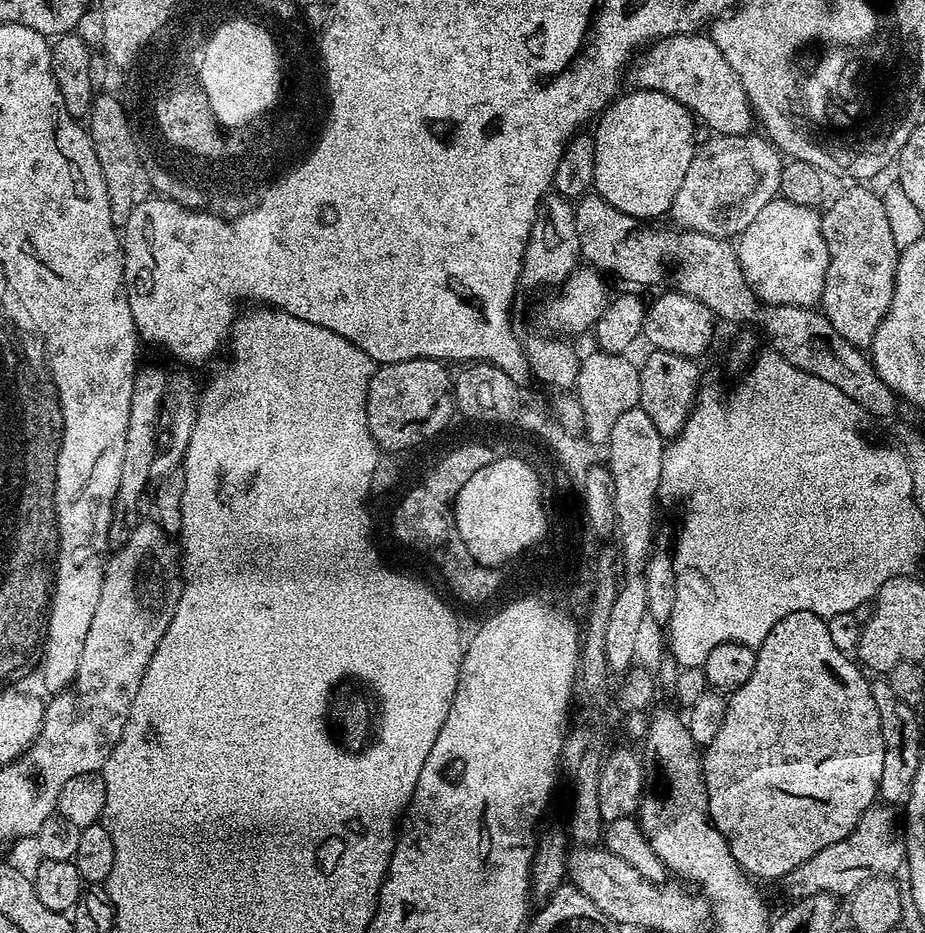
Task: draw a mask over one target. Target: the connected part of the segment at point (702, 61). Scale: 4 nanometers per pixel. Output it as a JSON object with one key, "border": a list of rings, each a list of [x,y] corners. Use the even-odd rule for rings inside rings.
{"border":[[[598,8],[591,10],[587,37],[596,36],[599,48],[606,52],[606,58],[613,60],[615,65],[624,66],[628,58],[640,56],[643,66],[637,70],[636,76],[640,79],[638,82],[641,87],[664,92],[682,102],[717,135],[745,135],[753,129],[754,113],[742,84],[711,37],[677,33],[662,38],[650,30],[644,32],[644,40],[636,40],[636,44],[623,44],[621,34],[622,15],[619,12],[604,15]]]}

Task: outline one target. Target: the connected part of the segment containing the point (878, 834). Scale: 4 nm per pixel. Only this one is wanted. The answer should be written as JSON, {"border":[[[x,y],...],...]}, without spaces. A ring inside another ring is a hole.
{"border":[[[888,806],[867,808],[849,836],[834,842],[826,850],[818,850],[818,854],[788,873],[786,883],[792,898],[809,896],[815,892],[831,892],[843,898],[855,892],[858,885],[872,876],[895,873],[895,868],[905,863],[904,842],[898,831],[897,813],[895,816],[891,811],[893,809]]]}

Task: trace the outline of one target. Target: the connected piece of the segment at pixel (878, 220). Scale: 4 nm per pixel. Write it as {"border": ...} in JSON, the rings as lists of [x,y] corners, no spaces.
{"border":[[[848,186],[841,196],[833,198],[828,209],[823,209],[820,217],[820,229],[828,251],[828,269],[820,295],[822,313],[842,339],[861,350],[871,345],[876,327],[890,306],[898,259],[898,245],[894,242],[894,234],[890,234],[890,221],[886,218],[886,206],[881,193],[871,192],[868,188],[871,187]]]}

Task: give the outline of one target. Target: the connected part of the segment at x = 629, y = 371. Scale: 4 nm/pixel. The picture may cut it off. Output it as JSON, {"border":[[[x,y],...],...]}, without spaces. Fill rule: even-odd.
{"border":[[[592,350],[588,356],[583,355],[581,357],[579,372],[574,385],[576,397],[583,403],[585,417],[589,425],[588,433],[590,433],[592,441],[600,442],[603,445],[607,445],[610,432],[619,416],[624,414],[626,410],[639,405],[641,394],[640,370],[636,362],[632,363],[626,359],[628,358],[625,355],[613,355],[599,350]]]}

